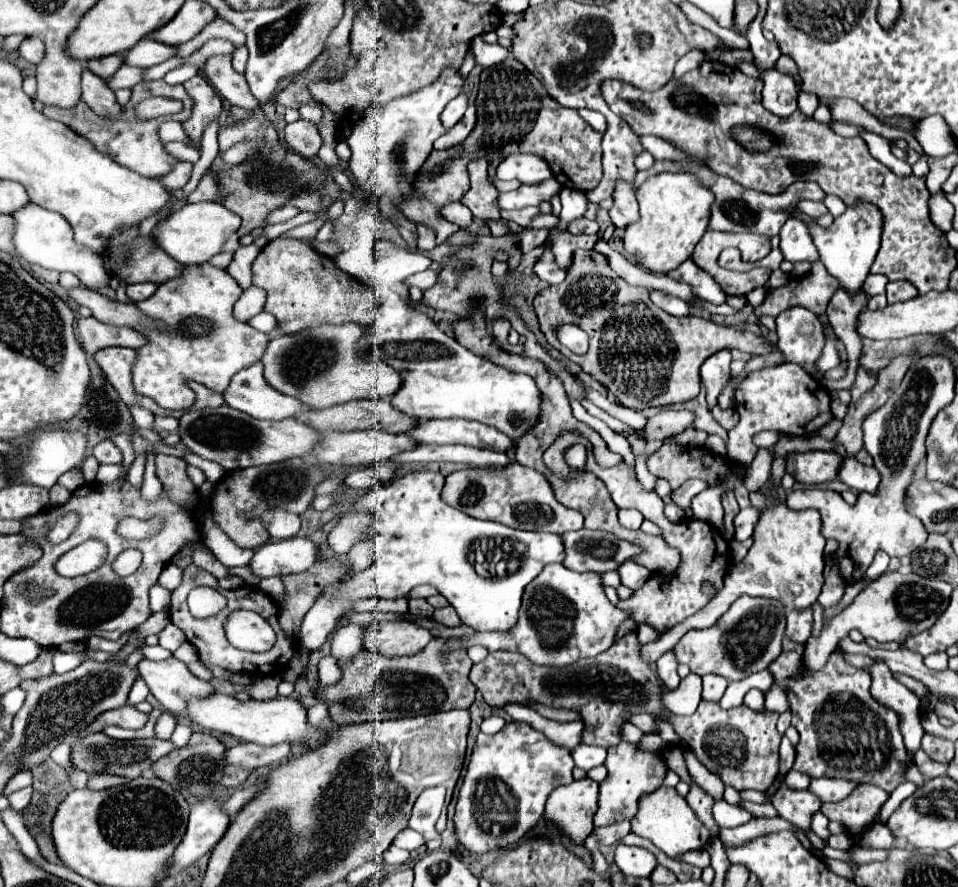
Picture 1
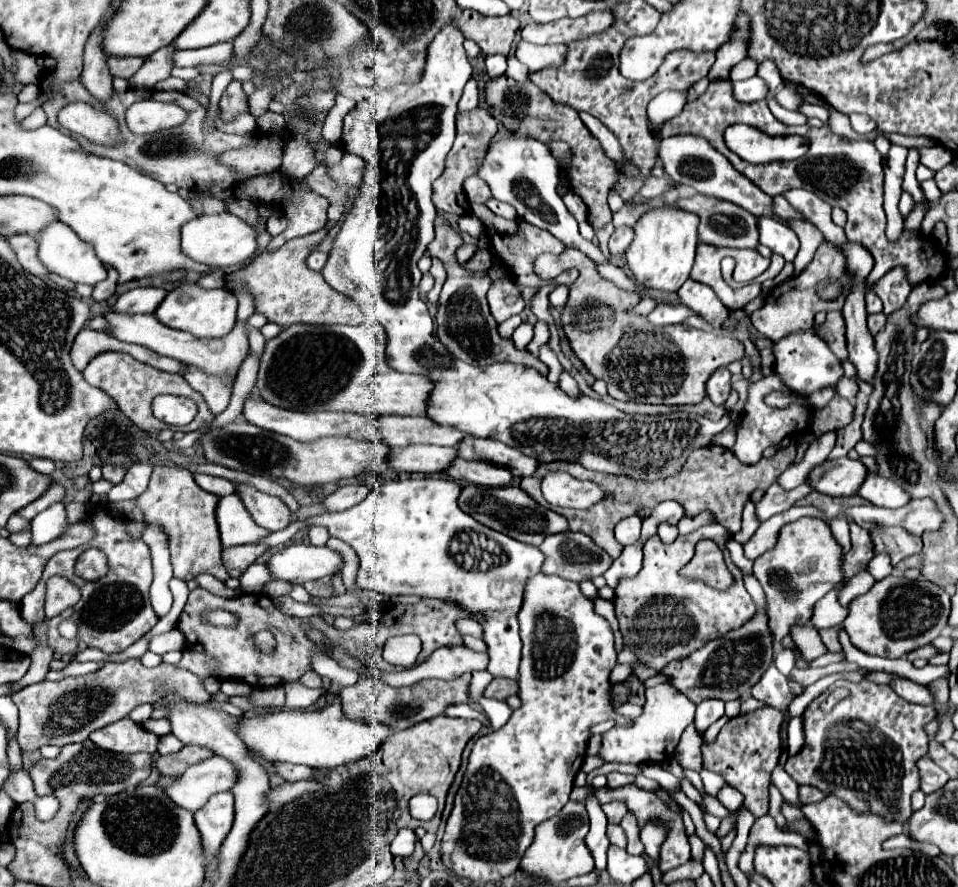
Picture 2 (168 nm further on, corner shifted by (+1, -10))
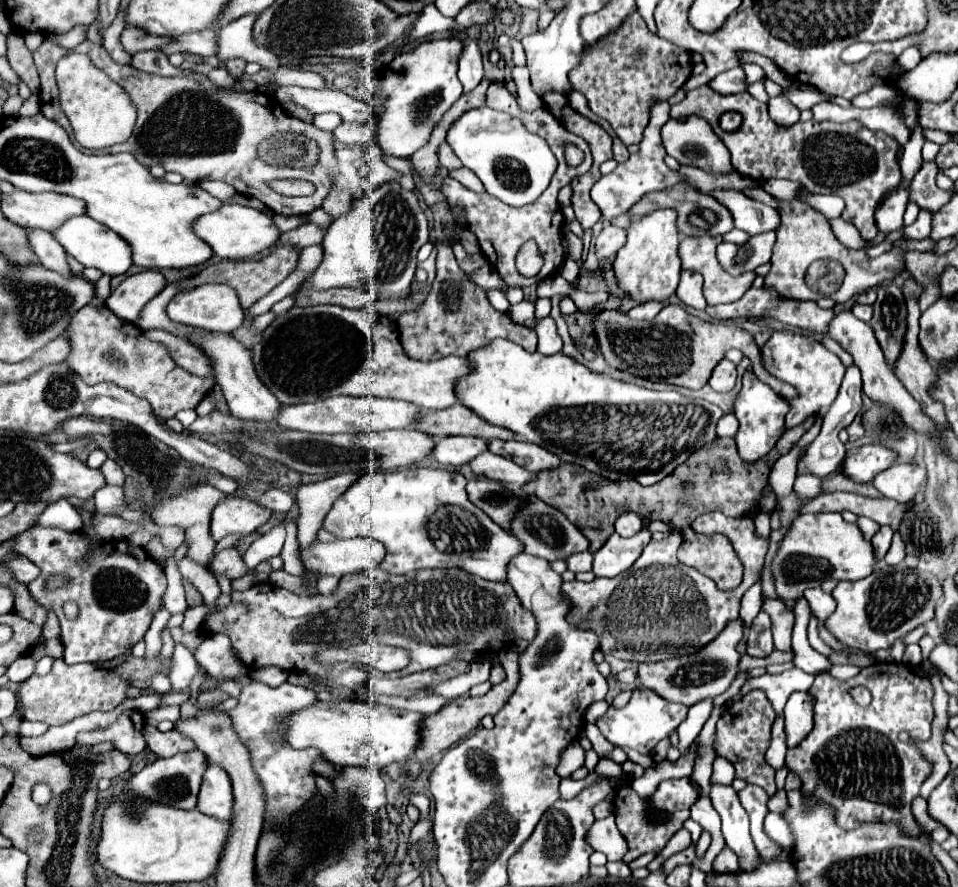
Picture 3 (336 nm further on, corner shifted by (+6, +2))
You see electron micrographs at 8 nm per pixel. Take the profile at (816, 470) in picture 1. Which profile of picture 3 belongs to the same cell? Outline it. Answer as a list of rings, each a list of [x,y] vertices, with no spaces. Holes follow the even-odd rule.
[[[862,445],[846,451],[844,475],[858,483],[870,483],[880,471],[894,465],[898,453],[882,445]]]

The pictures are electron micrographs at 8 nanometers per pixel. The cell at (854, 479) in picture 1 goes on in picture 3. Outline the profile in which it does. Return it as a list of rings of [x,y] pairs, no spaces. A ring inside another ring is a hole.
[[[910,463],[892,465],[888,471],[882,471],[872,483],[884,497],[898,503],[908,503],[922,491],[926,483],[926,469]]]

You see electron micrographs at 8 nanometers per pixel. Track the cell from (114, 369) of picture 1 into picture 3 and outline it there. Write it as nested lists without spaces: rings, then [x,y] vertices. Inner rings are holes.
[[[84,305],[68,323],[64,335],[70,341],[70,353],[64,363],[80,375],[84,383],[116,383],[148,399],[154,413],[162,419],[174,417],[180,409],[196,409],[216,383],[214,379],[196,377],[178,367],[162,343],[146,339],[140,327],[118,319],[106,305]]]

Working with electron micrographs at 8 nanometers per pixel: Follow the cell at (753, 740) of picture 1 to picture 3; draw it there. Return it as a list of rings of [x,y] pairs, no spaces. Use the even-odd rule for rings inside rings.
[[[750,691],[748,695],[740,697],[724,709],[716,727],[716,753],[726,757],[736,767],[736,777],[744,779],[746,783],[760,785],[768,795],[776,793],[774,769],[764,759],[768,749],[768,731],[772,729],[774,717],[776,711],[772,709],[772,703],[768,701],[766,693]]]

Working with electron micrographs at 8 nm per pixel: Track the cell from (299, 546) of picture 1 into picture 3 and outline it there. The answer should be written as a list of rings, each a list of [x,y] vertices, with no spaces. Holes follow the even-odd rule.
[[[368,537],[336,539],[332,543],[316,541],[308,549],[300,549],[306,569],[342,577],[346,573],[372,571],[384,561],[386,549],[380,541]]]

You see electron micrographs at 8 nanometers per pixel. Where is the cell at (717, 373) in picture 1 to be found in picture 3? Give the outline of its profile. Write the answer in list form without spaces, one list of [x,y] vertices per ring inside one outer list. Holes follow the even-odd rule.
[[[722,359],[714,371],[712,371],[712,377],[710,377],[710,387],[714,391],[720,391],[720,393],[726,393],[726,391],[732,391],[736,385],[736,365],[728,359]]]

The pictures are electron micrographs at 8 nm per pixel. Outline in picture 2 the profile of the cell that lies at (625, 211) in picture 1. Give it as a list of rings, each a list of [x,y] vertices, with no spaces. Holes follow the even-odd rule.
[[[619,227],[615,229],[615,233],[611,235],[609,239],[609,249],[613,255],[619,255],[619,253],[625,253],[625,249],[629,247],[629,243],[633,241],[633,227]]]

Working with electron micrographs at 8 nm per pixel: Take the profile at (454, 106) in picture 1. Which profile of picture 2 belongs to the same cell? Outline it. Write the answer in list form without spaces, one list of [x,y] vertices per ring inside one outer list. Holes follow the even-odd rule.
[[[469,79],[463,91],[463,97],[459,101],[459,111],[471,111],[477,107],[477,103],[479,103],[479,89],[477,89],[475,79]]]

